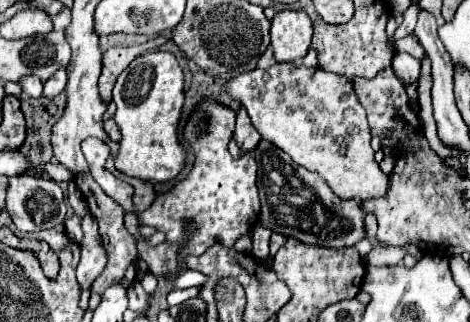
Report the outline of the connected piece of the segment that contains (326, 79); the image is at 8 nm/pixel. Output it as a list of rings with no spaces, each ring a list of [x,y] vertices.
[[[274,63],[268,69],[258,67],[254,71],[232,77],[230,81],[226,81],[226,91],[234,101],[244,105],[252,125],[262,135],[262,139],[288,153],[298,165],[324,177],[338,197],[362,203],[366,199],[380,197],[386,193],[388,177],[380,171],[378,163],[374,161],[366,113],[364,107],[358,103],[358,97],[348,77],[328,73],[322,69],[308,69],[298,63]]]

